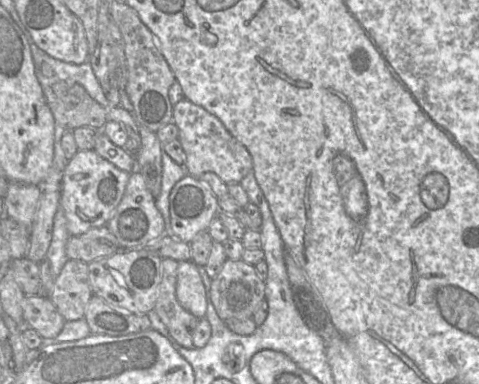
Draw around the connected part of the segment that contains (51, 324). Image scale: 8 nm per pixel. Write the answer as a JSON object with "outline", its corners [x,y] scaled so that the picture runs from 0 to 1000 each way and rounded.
{"outline":[[[52,771],[46,805],[54,849],[73,859],[94,885],[113,885],[138,841],[100,773]]]}

